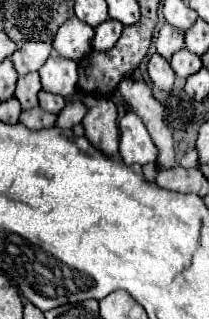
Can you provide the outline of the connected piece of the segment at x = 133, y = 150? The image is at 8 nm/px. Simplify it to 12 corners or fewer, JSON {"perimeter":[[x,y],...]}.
{"perimeter":[[142,119],[120,123],[120,155],[128,165],[154,163],[158,149]]}

